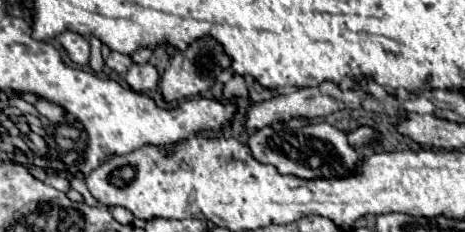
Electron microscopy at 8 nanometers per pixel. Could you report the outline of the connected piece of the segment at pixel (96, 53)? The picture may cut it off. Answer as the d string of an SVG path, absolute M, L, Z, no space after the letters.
M89 37L89 43L91 43L91 59L89 59L89 67L91 67L95 73L101 73L101 71L103 71L101 41L99 41L97 37Z

